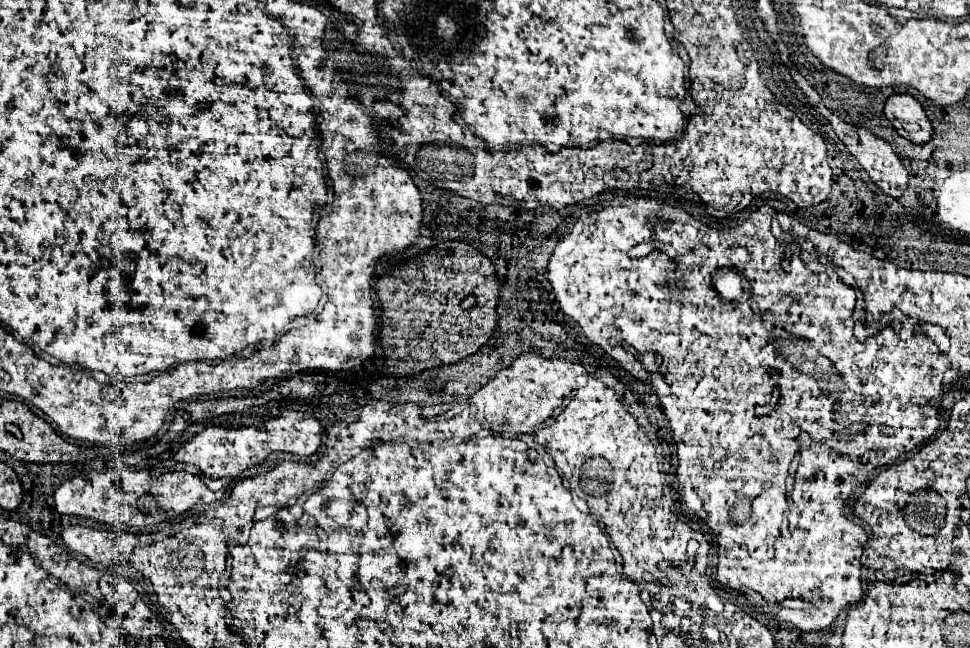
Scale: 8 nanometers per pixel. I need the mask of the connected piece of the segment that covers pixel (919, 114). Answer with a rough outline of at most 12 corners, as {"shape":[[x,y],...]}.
{"shape":[[894,93],[886,119],[912,143],[932,135],[922,105],[908,93]]}

